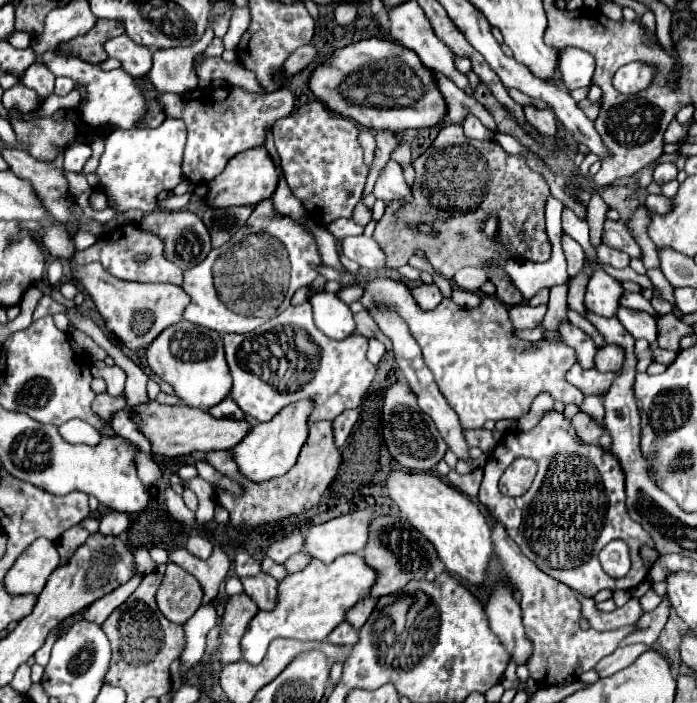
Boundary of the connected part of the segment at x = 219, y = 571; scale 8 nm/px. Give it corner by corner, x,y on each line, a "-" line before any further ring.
220,546
214,548
214,552
208,560
200,560
200,558
192,556
188,550
178,548
178,550
170,552
170,562
182,566
188,574
192,574
200,582
200,586
204,590
202,604
214,604
218,600
218,588
230,568
230,560
222,552

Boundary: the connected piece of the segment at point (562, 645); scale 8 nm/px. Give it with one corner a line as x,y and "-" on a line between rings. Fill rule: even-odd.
492,518
492,540
494,552
504,564
512,584
520,590
520,606
522,606
522,620
526,628
526,636
534,644
534,654
528,660
530,678
534,678
540,686
564,686
574,682
582,672
592,670
604,656
612,654
618,644
632,632
636,626
612,630
612,632
596,632
596,630
582,630
580,628
580,604
576,600
576,592
566,584
554,580
552,576
544,574
536,564
532,564
518,548
518,544
508,538
502,524
496,524

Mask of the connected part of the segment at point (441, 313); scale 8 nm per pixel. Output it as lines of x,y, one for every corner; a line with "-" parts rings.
320,266
320,274
328,280
338,280
342,284
350,284
352,280
358,280
358,284
362,284
366,288
364,296
362,296
362,304
368,308
372,306
372,302
380,302
380,304
392,304
398,314
406,320
406,324
410,326
412,336
416,338
416,342
422,348
426,366
432,370
434,380
442,392
442,396
448,400
448,404
452,406
452,410
458,414
462,428
482,428
482,424
486,420
502,420
502,418
514,418
518,420
520,416
524,416
530,408
530,402
540,394
540,392
550,392
554,396
554,400
564,400
566,404
576,402
582,404
584,394
578,392
578,388
574,388
572,384
568,384
564,380
566,372
570,370
570,366
576,362
576,354
572,352
572,348
558,344
558,342
548,342
548,340
540,340
540,342
524,342
518,340
512,330
512,322
508,318
508,308
496,298
496,296
484,296
480,308
460,308
458,304
454,304
452,300
442,300
434,310
422,310
410,294
410,288
404,282
394,282
394,280
360,280
358,276
346,272
346,274
336,274
334,268
330,266

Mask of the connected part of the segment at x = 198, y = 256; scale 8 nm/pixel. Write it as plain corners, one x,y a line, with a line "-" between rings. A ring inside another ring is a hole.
154,210
150,214
144,214
144,218
140,220
140,228
158,234
162,238
162,242
164,242
164,256
166,256
166,260
174,262
182,270
188,270
188,268
200,264
210,252
208,230
206,230
204,222
200,220
200,216
194,214
194,212

